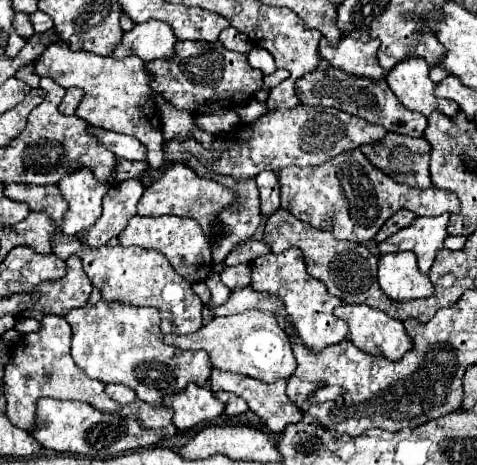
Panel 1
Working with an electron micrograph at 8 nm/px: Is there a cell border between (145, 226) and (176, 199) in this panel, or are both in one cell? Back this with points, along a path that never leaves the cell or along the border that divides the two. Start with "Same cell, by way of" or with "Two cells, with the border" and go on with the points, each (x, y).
Two cells, with the border (137, 214), (150, 217), (177, 215), (194, 218), (200, 222), (210, 241)

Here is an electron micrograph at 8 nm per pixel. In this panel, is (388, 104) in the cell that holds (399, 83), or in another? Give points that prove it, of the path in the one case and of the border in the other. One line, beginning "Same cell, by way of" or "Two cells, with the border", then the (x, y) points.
Two cells, with the border (385, 80), (388, 84), (388, 87), (392, 90), (392, 93), (396, 95), (398, 101), (400, 101), (400, 103), (406, 109), (427, 116)

